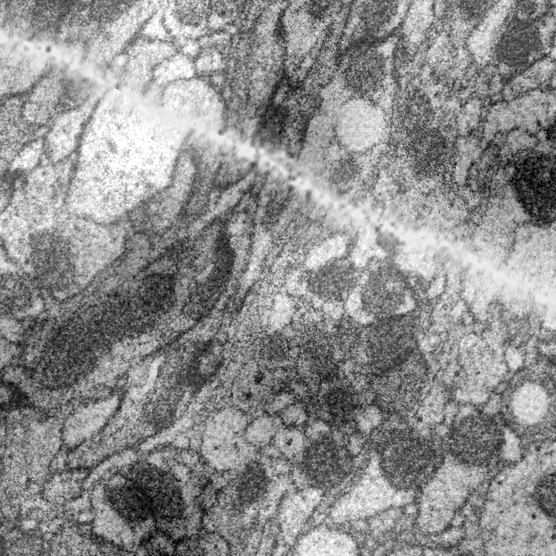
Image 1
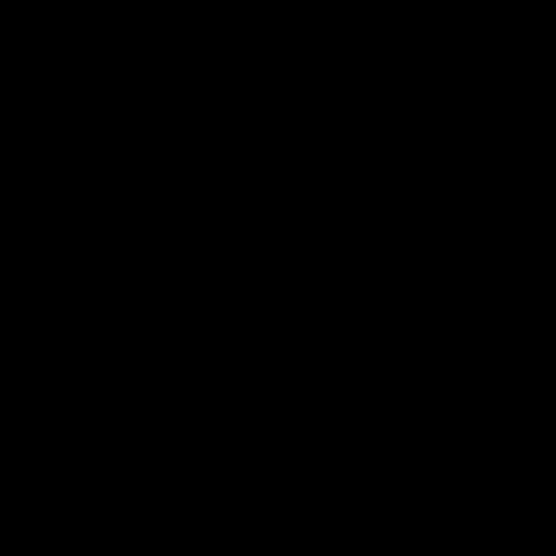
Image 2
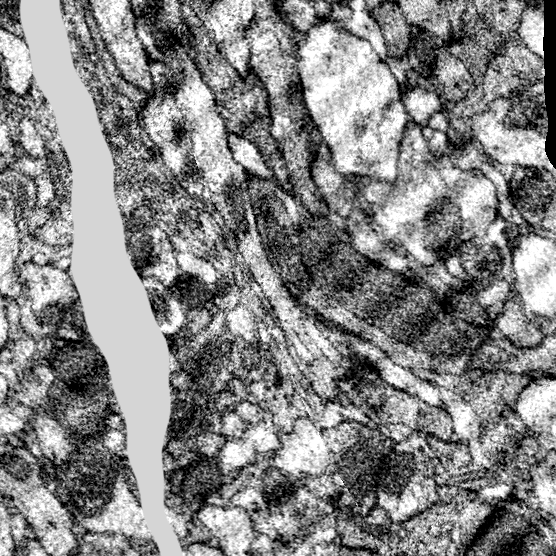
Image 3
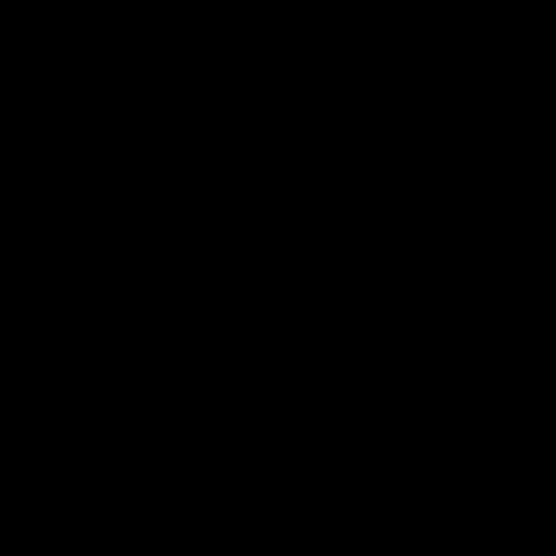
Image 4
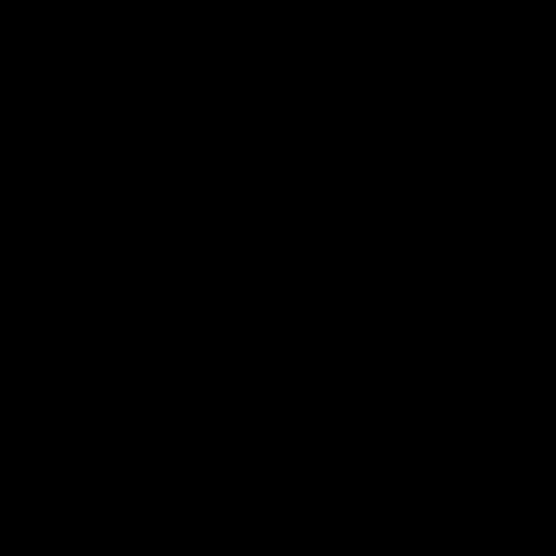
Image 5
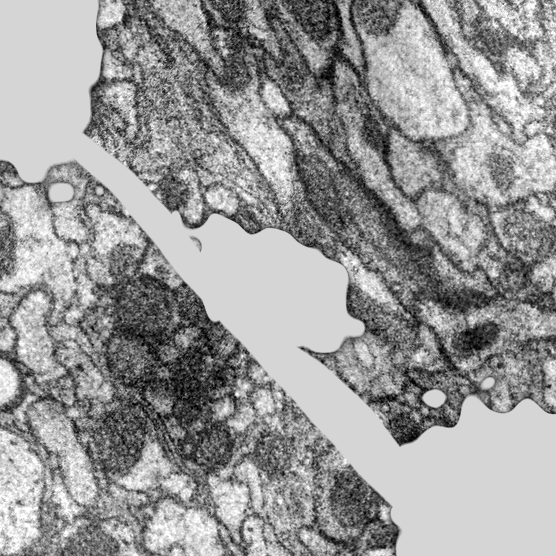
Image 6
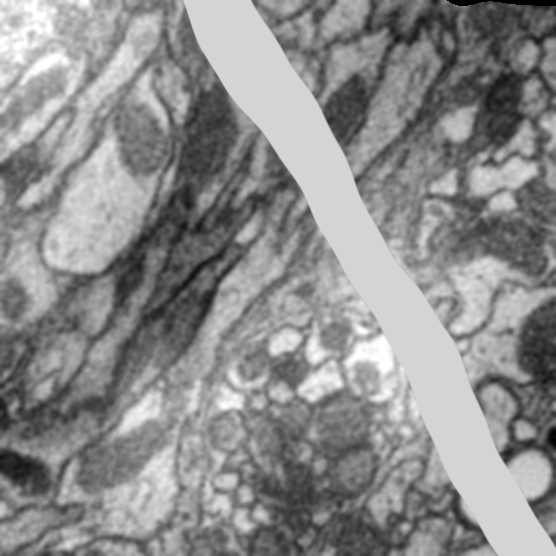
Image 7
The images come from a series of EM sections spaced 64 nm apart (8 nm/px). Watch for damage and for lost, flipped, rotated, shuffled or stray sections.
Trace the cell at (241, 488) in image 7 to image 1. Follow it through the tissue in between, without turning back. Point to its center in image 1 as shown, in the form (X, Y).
(295, 415)

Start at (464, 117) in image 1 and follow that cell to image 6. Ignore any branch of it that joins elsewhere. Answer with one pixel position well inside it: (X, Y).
(112, 69)

